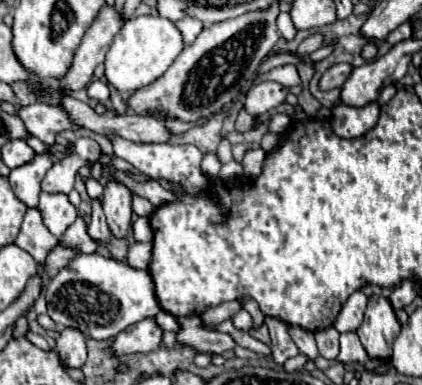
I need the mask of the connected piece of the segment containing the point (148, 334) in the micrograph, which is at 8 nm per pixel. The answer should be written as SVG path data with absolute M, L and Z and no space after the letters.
M144 318L136 326L130 326L128 330L120 332L114 338L110 350L114 356L152 352L152 350L158 350L160 340L162 340L162 330L156 326L154 318Z

